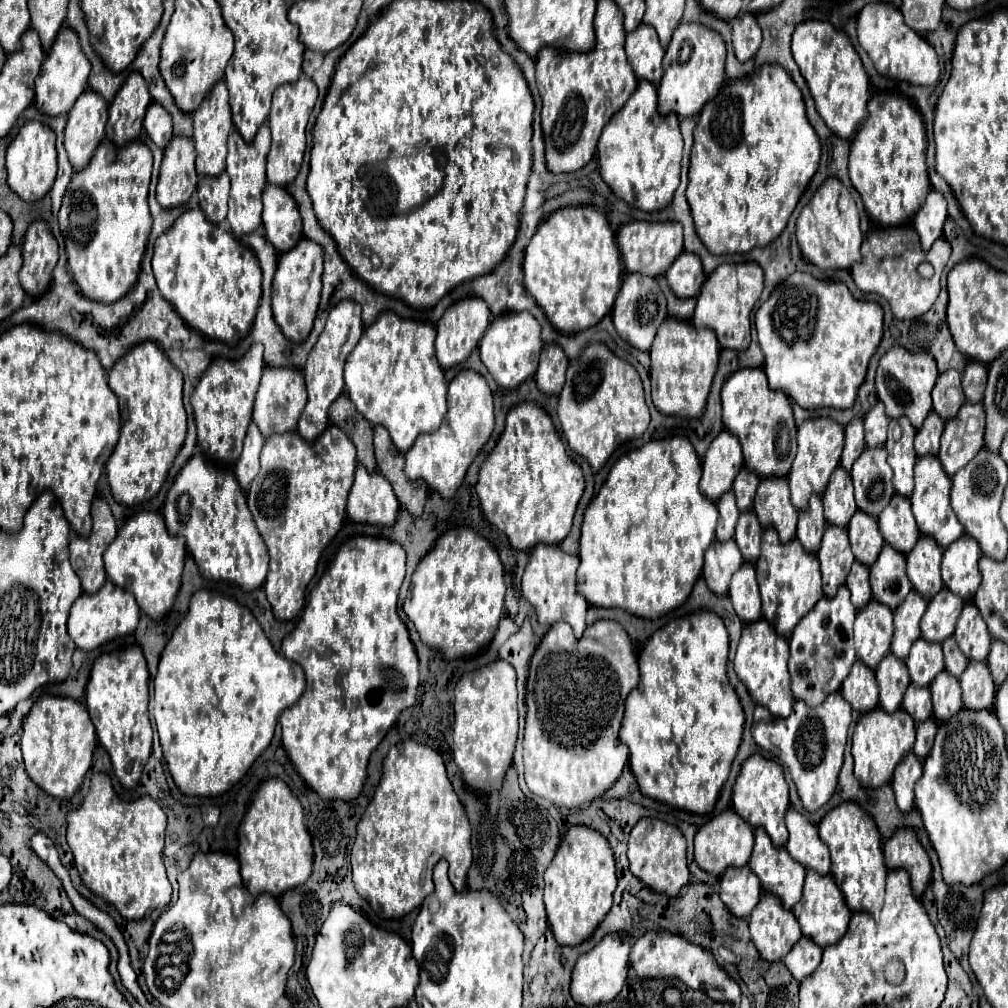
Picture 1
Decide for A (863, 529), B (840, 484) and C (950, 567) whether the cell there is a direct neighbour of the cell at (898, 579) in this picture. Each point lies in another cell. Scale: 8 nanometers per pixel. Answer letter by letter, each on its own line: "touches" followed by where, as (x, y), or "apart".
A: touches (878, 555)
B: apart
C: apart

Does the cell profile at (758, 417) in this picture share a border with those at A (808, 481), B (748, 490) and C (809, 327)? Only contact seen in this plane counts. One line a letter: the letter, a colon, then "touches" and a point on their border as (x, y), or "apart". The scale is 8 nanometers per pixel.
A: touches (795, 452)
B: touches (752, 471)
C: touches (773, 388)

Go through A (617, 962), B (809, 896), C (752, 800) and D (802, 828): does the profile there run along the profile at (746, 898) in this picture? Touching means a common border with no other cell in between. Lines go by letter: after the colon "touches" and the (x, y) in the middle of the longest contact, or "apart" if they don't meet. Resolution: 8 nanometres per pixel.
A: apart
B: apart
C: apart
D: apart

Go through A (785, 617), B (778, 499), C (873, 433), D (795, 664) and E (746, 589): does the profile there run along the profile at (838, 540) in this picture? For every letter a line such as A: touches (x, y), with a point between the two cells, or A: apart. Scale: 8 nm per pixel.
A: touches (820, 574)
B: apart
C: apart
D: touches (836, 592)
E: apart

